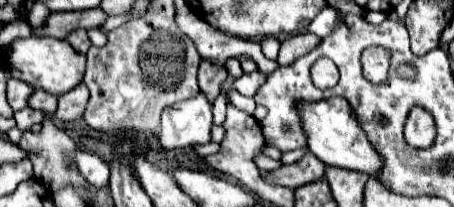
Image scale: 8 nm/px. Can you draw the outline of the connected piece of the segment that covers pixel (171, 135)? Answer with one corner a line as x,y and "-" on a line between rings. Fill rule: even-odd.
203,92
167,106
163,110
163,126
159,132
159,148
183,148
211,142
213,112

